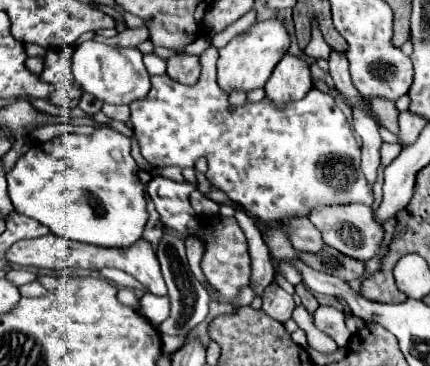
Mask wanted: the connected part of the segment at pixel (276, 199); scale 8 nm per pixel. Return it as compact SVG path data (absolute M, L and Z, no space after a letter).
M212 44L200 54L202 78L196 86L184 86L172 82L166 74L152 76L152 88L144 100L136 100L130 104L132 110L132 128L138 136L142 156L152 166L178 166L178 168L194 167L195 161L201 157L208 160L208 180L224 190L230 200L248 208L258 220L262 220L268 230L264 234L264 242L270 248L270 254L278 260L278 270L286 276L294 286L302 282L300 272L288 262L296 258L296 252L290 240L280 230L280 222L290 216L306 216L308 210L320 204L338 204L338 202L364 202L372 206L374 198L360 172L360 146L350 130L350 124L328 94L312 88L300 102L292 102L278 110L270 102L244 104L240 108L230 108L228 94L224 94L216 86L216 63L219 58L218 49Z

